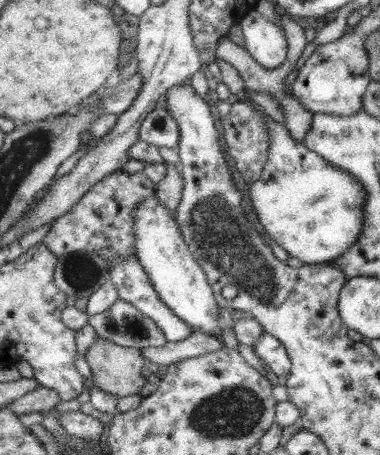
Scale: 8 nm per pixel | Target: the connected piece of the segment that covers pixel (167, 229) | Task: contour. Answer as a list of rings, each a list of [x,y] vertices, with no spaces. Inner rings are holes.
[[[158,197],[145,198],[133,212],[134,226],[138,231],[136,246],[139,261],[152,278],[152,284],[160,298],[191,327],[214,334],[220,329],[220,306],[216,300],[212,285],[206,271],[190,253],[175,216],[158,200]]]

